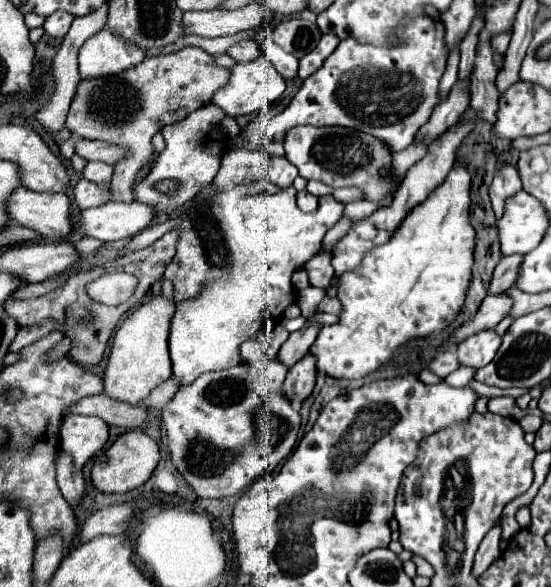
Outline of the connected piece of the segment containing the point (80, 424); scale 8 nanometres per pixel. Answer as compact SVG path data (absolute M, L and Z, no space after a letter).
M67 414L59 430L61 448L73 456L77 468L81 468L97 450L101 450L107 438L109 426L97 416Z

